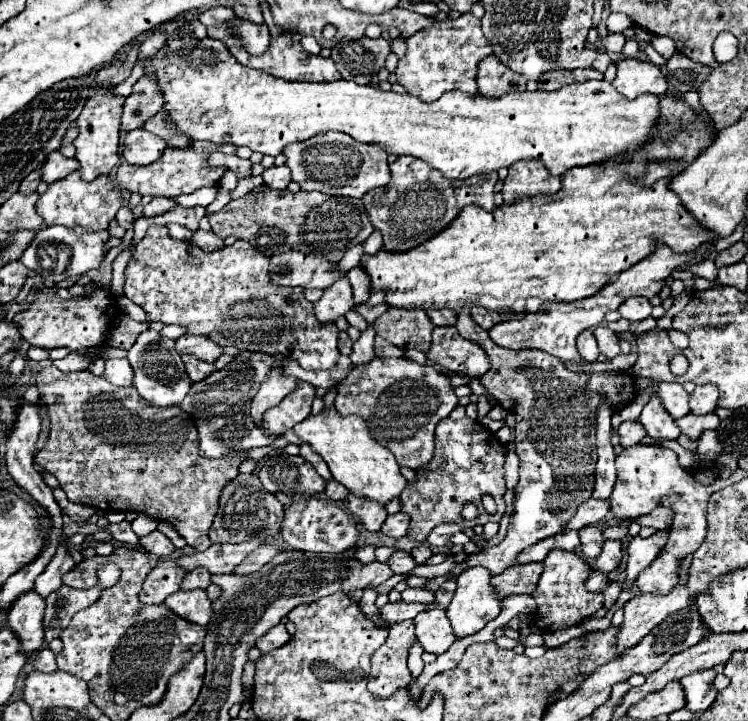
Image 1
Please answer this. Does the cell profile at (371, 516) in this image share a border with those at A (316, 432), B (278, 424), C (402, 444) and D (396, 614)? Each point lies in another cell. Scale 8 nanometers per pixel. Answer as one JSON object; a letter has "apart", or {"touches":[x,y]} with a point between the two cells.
{"A":{"touches":[367,498]},"B":"apart","C":"apart","D":"apart"}

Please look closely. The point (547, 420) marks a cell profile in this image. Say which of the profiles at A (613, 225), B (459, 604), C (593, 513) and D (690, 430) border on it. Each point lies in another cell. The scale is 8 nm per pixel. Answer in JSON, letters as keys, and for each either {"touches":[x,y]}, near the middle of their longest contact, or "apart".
{"A":{"touches":[463,308]},"B":{"touches":[481,566]},"C":{"touches":[576,511]},"D":"apart"}

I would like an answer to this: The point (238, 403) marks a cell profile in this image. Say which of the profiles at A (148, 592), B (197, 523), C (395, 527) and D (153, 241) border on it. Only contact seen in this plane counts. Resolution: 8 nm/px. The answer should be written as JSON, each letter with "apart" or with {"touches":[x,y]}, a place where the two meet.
{"A":"apart","B":{"touches":[198,442]},"C":"apart","D":{"touches":[290,355]}}

